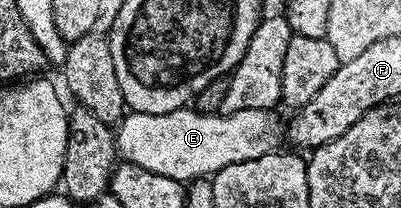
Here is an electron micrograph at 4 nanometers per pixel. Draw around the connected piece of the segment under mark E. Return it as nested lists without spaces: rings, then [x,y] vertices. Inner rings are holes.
[[[191,106],[178,108],[165,114],[128,111],[114,129],[115,146],[118,155],[128,164],[136,164],[145,170],[153,170],[153,174],[165,174],[165,178],[192,182],[210,177],[230,164],[261,158],[267,152],[276,151],[280,147],[279,135],[285,132],[285,128],[284,125],[283,128],[279,125],[275,114],[270,108],[258,108],[215,115],[196,112]]]

